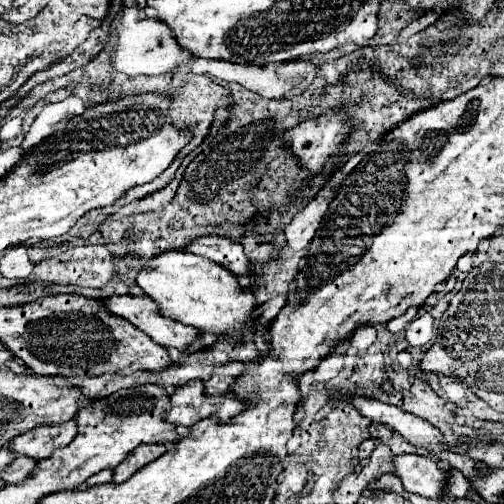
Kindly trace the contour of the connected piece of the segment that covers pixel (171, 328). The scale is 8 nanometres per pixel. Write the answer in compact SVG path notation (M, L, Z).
M112 295L102 303L112 315L132 321L138 329L148 333L154 343L162 347L176 347L178 351L186 351L192 343L200 341L202 337L200 331L196 331L194 327L162 317L156 309L156 303L150 297Z

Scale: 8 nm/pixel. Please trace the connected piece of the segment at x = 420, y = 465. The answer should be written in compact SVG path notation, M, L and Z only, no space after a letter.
M398 455L392 459L394 475L402 481L408 493L436 499L442 495L442 487L448 473L438 467L438 463L424 455Z

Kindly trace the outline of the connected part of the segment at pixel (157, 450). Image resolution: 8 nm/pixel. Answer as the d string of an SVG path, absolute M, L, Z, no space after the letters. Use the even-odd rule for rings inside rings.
M152 443L152 445L138 445L138 449L134 449L118 467L114 467L114 477L112 483L124 483L126 479L130 479L140 467L152 463L154 459L158 459L160 455L166 453L166 447L162 443Z

